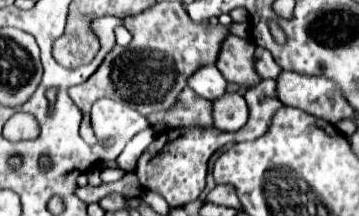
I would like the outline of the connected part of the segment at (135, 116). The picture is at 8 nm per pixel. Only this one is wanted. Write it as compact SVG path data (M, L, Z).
M97 102L95 110L91 110L91 126L95 138L115 140L111 146L111 160L115 160L137 132L149 128L149 122L123 102Z

